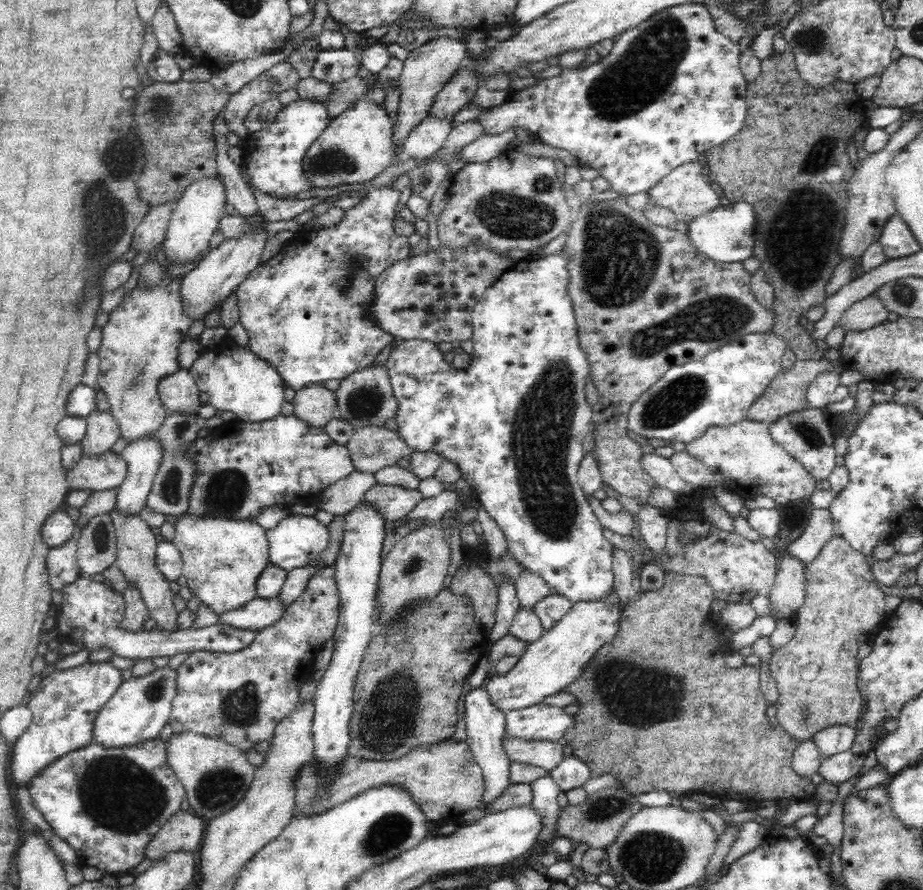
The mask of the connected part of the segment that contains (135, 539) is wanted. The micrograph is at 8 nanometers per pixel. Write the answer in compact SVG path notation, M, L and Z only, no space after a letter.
M116 506L112 507L107 515L113 522L115 537L117 538L115 564L124 574L127 584L139 592L139 597L148 610L149 618L158 623L158 628L161 630L178 630L176 629L178 614L172 604L173 595L170 587L168 587L170 583L156 565L156 546L159 542L156 541L150 525L140 517L140 513L122 513Z

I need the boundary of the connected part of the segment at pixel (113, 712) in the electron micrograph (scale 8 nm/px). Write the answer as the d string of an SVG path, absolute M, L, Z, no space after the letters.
M168 665L155 667L150 674L139 678L123 681L95 718L94 743L107 748L123 748L158 737L160 730L169 723L177 693L178 669Z

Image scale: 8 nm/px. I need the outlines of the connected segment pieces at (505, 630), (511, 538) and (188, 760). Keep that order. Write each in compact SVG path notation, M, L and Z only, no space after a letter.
M502 580L500 587L498 587L498 606L496 608L497 620L491 636L487 640L490 647L510 633L514 618L521 610L515 593L515 585L507 580Z
M561 250L554 252L554 254L528 256L517 261L510 270L506 270L496 282L484 290L472 309L471 340L473 341L474 356L472 356L470 368L466 370L466 376L448 374L449 365L443 361L442 353L436 348L436 344L426 340L405 340L404 344L400 344L392 352L392 356L389 356L385 365L388 375L390 375L390 381L392 381L393 396L398 399L399 408L396 416L396 422L399 426L398 434L402 440L406 441L406 445L414 449L414 452L432 450L442 455L442 458L446 457L458 465L462 477L470 483L471 490L477 494L479 502L484 505L486 511L496 521L498 528L502 529L507 550L514 555L514 559L524 565L524 568L541 576L552 592L561 594L573 603L578 603L598 602L600 598L606 598L612 590L615 590L618 611L624 612L626 602L630 602L630 598L634 594L632 589L633 571L629 556L626 551L614 548L611 542L604 538L603 526L585 499L585 494L592 495L595 490L601 488L602 475L598 461L594 456L594 449L584 455L584 440L586 440L588 432L592 430L591 404L586 397L590 361L588 361L584 349L580 347L574 303L567 292L567 284L570 283L567 269L571 264L570 257Z
M194 731L172 733L166 743L166 761L183 784L191 812L207 822L232 810L254 782L256 768L250 764L246 753L223 740Z

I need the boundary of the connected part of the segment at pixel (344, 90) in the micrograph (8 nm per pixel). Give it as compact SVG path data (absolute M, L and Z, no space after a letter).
M360 64L360 70L358 70L356 76L336 84L336 92L325 103L329 122L336 120L348 107L354 106L355 102L358 102L366 94L366 90L368 90L367 84L374 78L375 76Z

